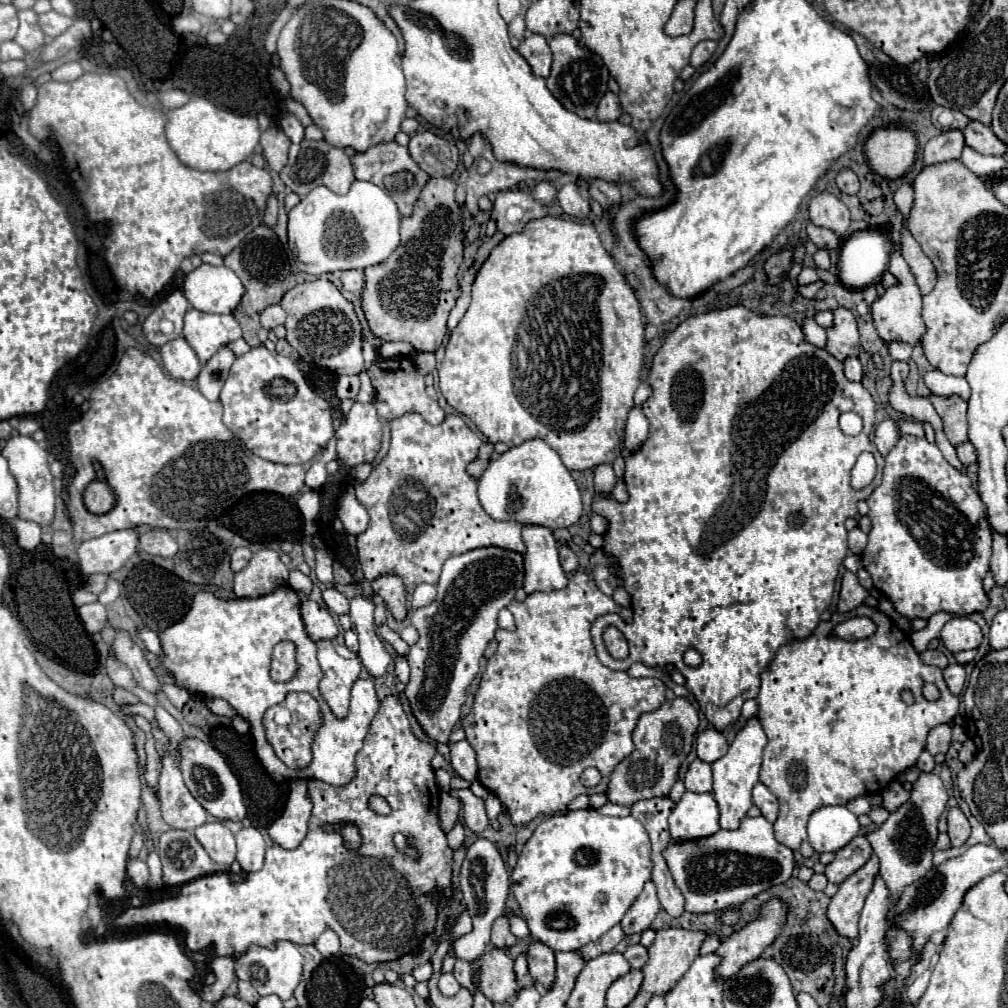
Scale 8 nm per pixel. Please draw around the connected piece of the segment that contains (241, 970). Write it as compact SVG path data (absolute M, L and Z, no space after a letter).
M278 941L272 949L252 945L244 955L236 959L236 975L242 981L248 981L256 987L260 995L278 995L282 1001L290 999L294 989L298 989L300 977L302 977L302 955L298 947L290 941Z

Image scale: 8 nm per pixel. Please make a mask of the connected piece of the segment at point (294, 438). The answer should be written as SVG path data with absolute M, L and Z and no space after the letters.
M264 345L250 349L246 355L236 357L230 377L226 379L220 401L224 405L224 423L226 427L254 453L262 459L268 459L272 463L310 463L314 461L328 441L334 437L334 425L332 425L332 409L328 401L324 401L304 379L300 367L290 361L284 355L278 355L274 351L268 351Z

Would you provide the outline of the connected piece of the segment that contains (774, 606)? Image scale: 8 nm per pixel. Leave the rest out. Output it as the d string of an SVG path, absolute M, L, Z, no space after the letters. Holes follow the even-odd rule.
M742 305L694 315L686 319L684 323L680 323L666 337L664 345L654 355L650 375L646 381L652 387L652 395L642 405L642 411L646 419L650 421L650 433L648 433L648 439L642 443L642 447L638 447L626 457L624 481L628 489L628 501L620 503L614 497L604 495L604 493L596 493L592 501L592 513L598 513L608 519L608 531L604 533L602 551L608 557L614 557L618 563L616 575L622 581L622 587L630 593L634 621L626 623L620 619L620 615L602 615L600 619L596 619L596 623L592 623L592 641L596 647L598 659L606 667L612 667L614 671L628 671L632 663L644 663L646 667L674 665L686 677L686 687L694 693L700 705L700 711L706 715L710 725L716 727L716 731L724 731L730 723L736 723L744 701L756 699L760 691L760 673L774 659L774 653L784 643L806 639L816 629L820 621L820 613L824 613L830 607L830 597L832 597L832 589L838 577L838 567L848 553L848 545L846 545L848 531L844 527L844 521L858 513L856 503L868 497L882 479L884 457L878 453L876 445L870 441L870 433L874 429L876 407L874 407L874 399L862 387L862 383L852 383L844 377L844 363L832 357L826 349L820 349L808 343L802 335L802 329L798 327L794 319L756 315L754 311ZM844 411L854 411L864 419L864 429L860 435L848 437L842 433L842 429L838 427L838 417ZM862 451L870 451L874 455L878 463L878 471L876 471L874 481L868 487L856 491L850 485L850 471ZM608 625L618 627L628 639L630 655L626 659L620 659L620 661L612 659L608 651L602 647L602 631ZM692 647L704 659L700 667L686 667L682 661L684 651Z

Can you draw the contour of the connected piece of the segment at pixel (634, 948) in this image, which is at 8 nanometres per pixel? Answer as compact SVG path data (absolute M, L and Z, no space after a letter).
M630 945L626 951L624 951L624 957L628 959L630 967L632 969L642 969L644 963L648 961L648 953L642 945Z

